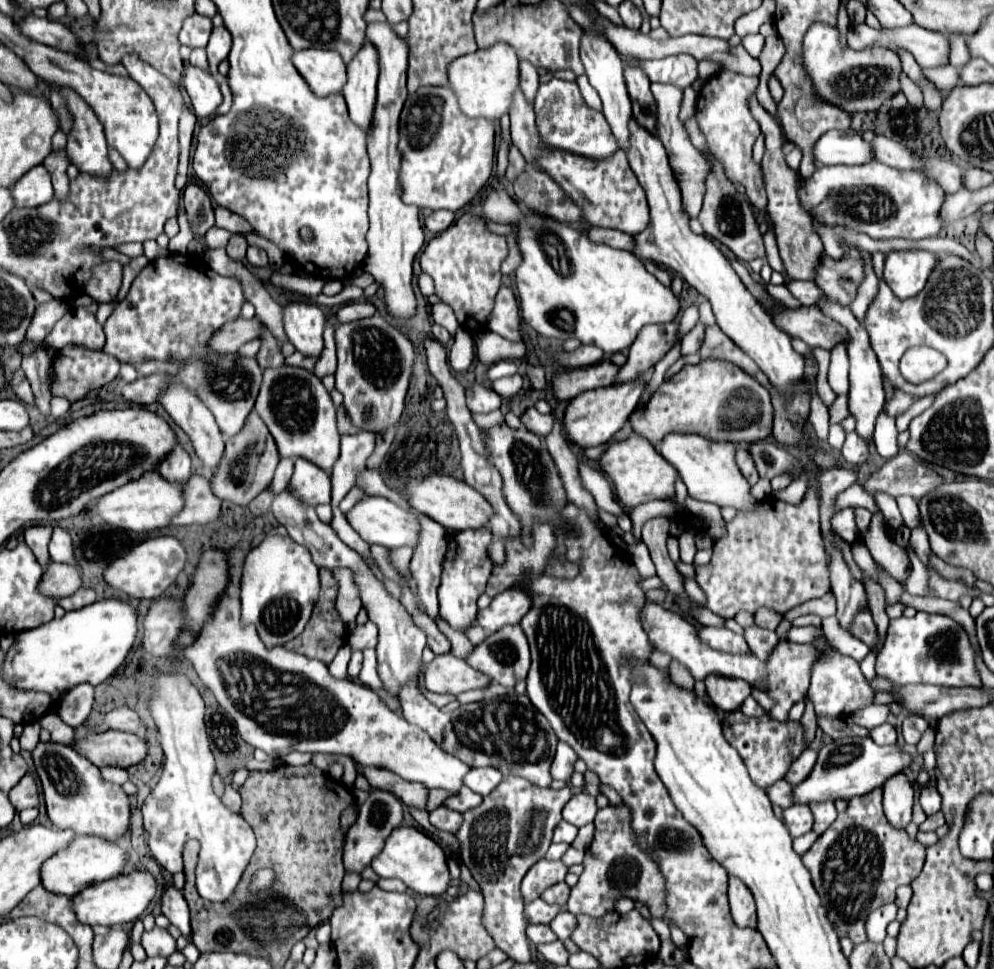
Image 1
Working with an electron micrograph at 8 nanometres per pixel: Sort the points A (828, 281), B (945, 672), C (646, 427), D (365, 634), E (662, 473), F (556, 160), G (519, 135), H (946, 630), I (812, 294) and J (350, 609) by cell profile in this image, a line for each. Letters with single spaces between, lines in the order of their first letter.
A
B H
C
D
E
F G
I
J

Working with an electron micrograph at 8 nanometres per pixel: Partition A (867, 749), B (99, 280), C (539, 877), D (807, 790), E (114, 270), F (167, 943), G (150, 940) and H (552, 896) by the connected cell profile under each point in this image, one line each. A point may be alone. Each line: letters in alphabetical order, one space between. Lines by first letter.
A D
B E
C
F G
H

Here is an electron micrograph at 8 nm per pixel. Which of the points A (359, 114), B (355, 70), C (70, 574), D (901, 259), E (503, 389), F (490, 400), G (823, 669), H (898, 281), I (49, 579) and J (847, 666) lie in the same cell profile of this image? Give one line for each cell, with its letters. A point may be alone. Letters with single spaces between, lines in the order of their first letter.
A B
C I
D H
E
F
G J

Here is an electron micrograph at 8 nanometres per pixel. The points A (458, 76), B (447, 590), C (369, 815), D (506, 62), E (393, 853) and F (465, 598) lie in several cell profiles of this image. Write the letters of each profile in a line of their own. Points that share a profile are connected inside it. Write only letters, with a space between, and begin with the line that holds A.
A D
B F
C
E

